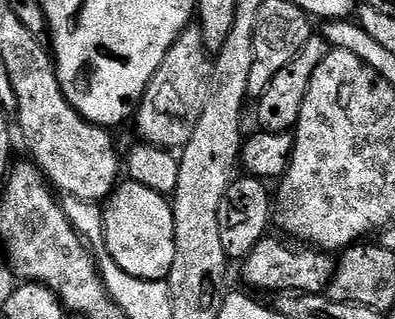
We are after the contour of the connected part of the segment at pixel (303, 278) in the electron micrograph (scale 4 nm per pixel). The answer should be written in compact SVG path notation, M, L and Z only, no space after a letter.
M267 234L260 242L256 242L256 246L252 246L246 259L241 261L240 268L246 279L245 287L255 288L250 289L255 293L322 294L330 284L335 263L335 257L321 248L295 242L278 234Z

